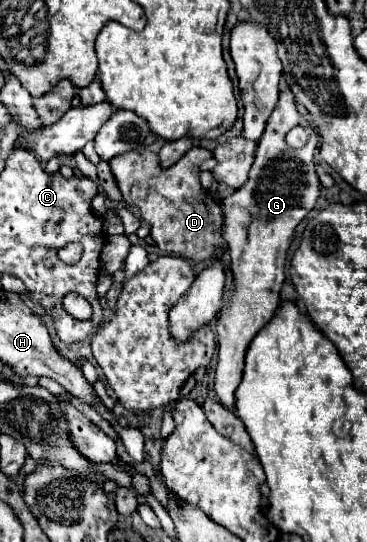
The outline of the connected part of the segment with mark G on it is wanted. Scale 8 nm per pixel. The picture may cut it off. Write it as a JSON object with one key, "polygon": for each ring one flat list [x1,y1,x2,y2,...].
{"polygon":[[284,88,258,142,248,182,242,188,238,188,232,196,222,200,224,238,230,246,230,270,234,274,236,294,232,298,230,308,224,308,218,316,218,362,214,392,218,396,218,402,230,412,234,412,234,394,242,380,246,348,258,334,258,330,268,322,268,318,272,318,278,306,280,288,284,282,286,254,294,236,294,228,314,208,322,188,316,176,314,150,318,144,318,136,314,128,306,128,306,146,290,148,286,144,286,134,294,126,300,126,300,122,302,116,294,106,294,96,290,88]]}

